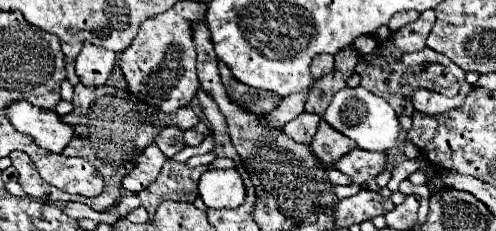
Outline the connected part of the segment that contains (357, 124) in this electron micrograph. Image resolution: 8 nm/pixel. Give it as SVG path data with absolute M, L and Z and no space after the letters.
M346 86L344 90L340 90L334 96L332 104L328 106L324 120L340 134L352 138L358 144L358 148L362 148L362 150L390 150L396 144L398 134L400 134L398 114L392 110L392 106L384 98L364 90L360 86L358 88Z

